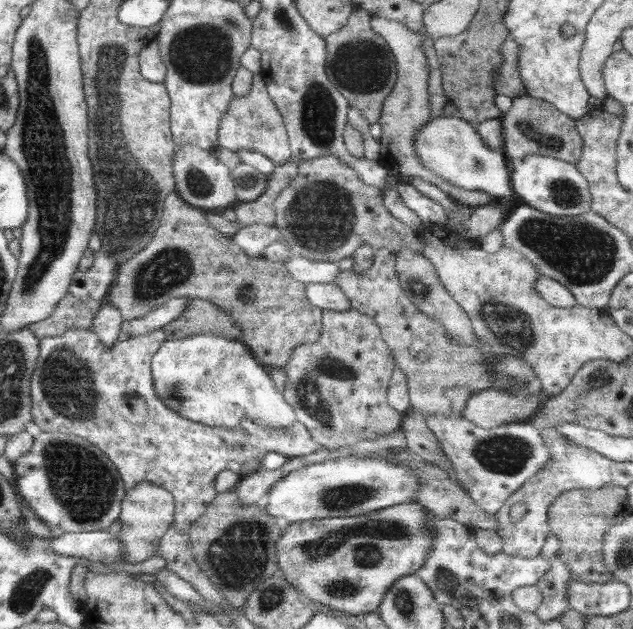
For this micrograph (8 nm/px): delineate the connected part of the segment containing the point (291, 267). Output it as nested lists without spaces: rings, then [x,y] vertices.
[[[295,254],[284,265],[293,278],[306,285],[309,283],[333,283],[341,272],[336,261],[317,261]]]

